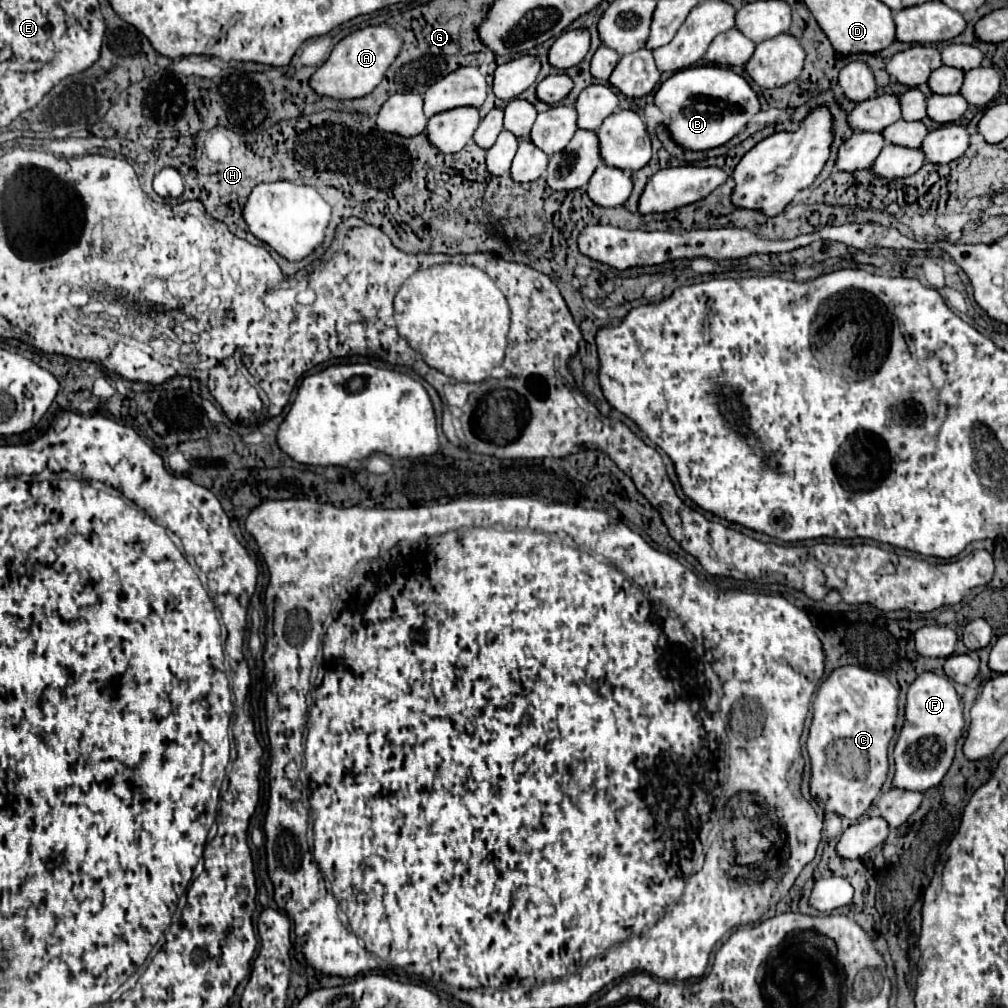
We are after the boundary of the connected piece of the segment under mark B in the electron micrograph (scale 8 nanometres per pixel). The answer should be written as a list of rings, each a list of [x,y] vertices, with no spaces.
[[[693,66],[675,72],[655,92],[655,106],[667,116],[673,140],[691,150],[709,150],[729,142],[761,108],[749,82],[725,66]]]

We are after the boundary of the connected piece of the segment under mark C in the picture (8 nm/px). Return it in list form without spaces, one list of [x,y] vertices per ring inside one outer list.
[[[839,666],[821,684],[813,702],[813,722],[807,738],[807,752],[811,762],[811,796],[825,808],[825,812],[835,812],[839,816],[857,820],[871,806],[881,790],[887,776],[887,748],[893,736],[893,726],[897,720],[897,688],[875,670],[861,666]]]

